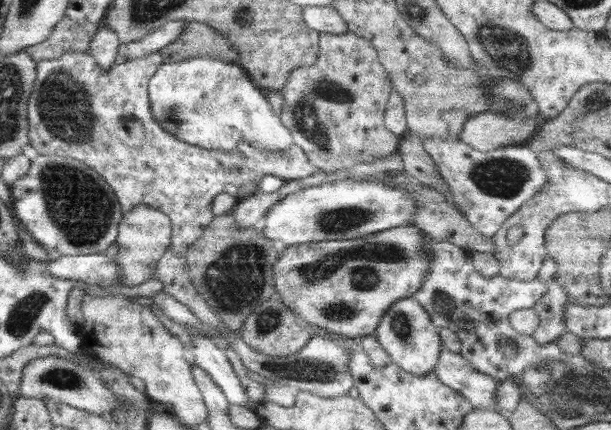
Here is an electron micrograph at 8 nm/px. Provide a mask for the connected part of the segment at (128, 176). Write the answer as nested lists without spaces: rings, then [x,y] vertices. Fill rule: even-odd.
[[[68,52],[56,59],[38,61],[37,78],[26,107],[28,131],[30,145],[40,155],[70,157],[98,172],[98,176],[102,176],[114,191],[123,213],[132,211],[136,205],[145,205],[164,213],[171,221],[172,251],[176,257],[184,257],[215,217],[211,209],[212,201],[224,191],[226,185],[232,184],[240,190],[244,183],[260,181],[268,175],[290,181],[310,177],[317,169],[308,161],[304,150],[294,143],[286,151],[254,147],[245,139],[233,151],[206,151],[194,145],[180,143],[154,121],[150,111],[149,93],[146,89],[150,78],[163,62],[159,52],[115,63],[110,69],[102,69],[87,52]]]

